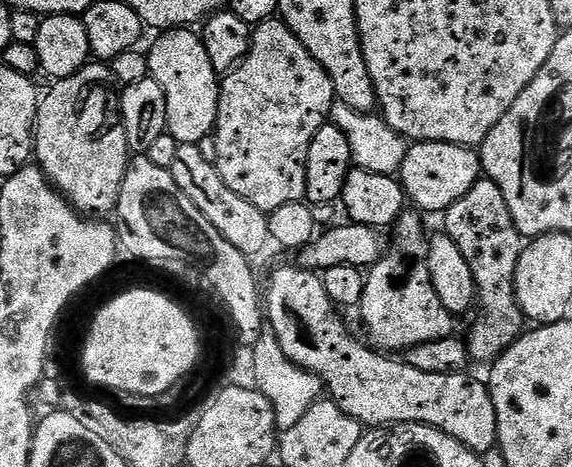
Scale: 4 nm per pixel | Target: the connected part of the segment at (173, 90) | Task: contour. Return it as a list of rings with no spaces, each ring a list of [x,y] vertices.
[[[167,29],[151,51],[146,52],[147,69],[150,78],[165,89],[165,109],[167,110],[167,134],[176,139],[178,144],[202,144],[203,138],[215,130],[221,77],[209,61],[202,38],[194,35],[191,29]]]

